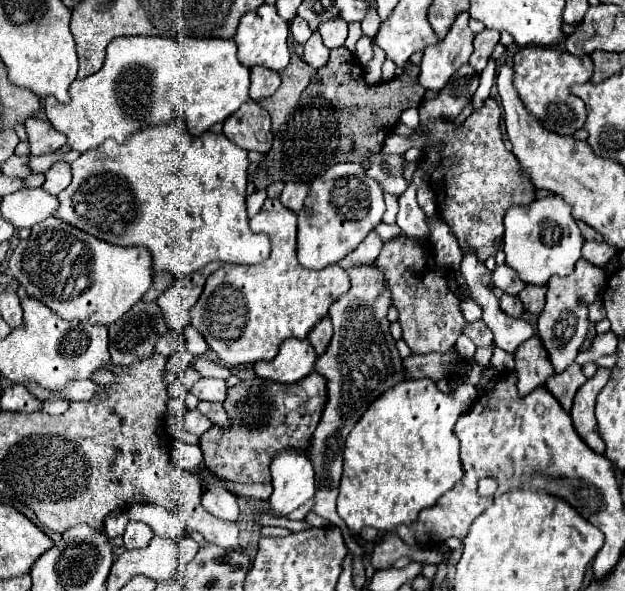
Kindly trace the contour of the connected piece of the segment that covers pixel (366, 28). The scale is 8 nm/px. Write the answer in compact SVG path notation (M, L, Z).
M371 1L371 3L367 3L369 7L371 7L371 13L367 13L367 17L361 21L361 25L363 25L363 33L367 35L367 37L375 37L377 35L377 31L379 31L379 17L377 17L377 9L375 9L375 1Z

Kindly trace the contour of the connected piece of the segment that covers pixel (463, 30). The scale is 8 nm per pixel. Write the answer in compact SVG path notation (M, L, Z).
M463 11L457 15L451 31L447 33L445 39L441 39L437 45L429 47L423 51L423 61L421 61L421 75L419 83L425 89L439 91L449 77L469 61L473 53L473 33L469 29L469 13Z

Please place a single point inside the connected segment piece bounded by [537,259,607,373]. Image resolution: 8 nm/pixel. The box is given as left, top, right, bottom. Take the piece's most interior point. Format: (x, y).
(563, 324)

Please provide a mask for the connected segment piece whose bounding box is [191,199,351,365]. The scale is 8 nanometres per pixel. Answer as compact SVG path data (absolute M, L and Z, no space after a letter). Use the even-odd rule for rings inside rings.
M265 199L265 205L249 225L269 237L271 255L253 267L223 265L217 269L191 309L191 327L205 337L211 351L227 365L269 361L277 355L283 339L305 339L311 327L327 315L333 301L351 287L347 273L339 265L321 271L299 265L295 255L297 215L289 213L279 199Z

